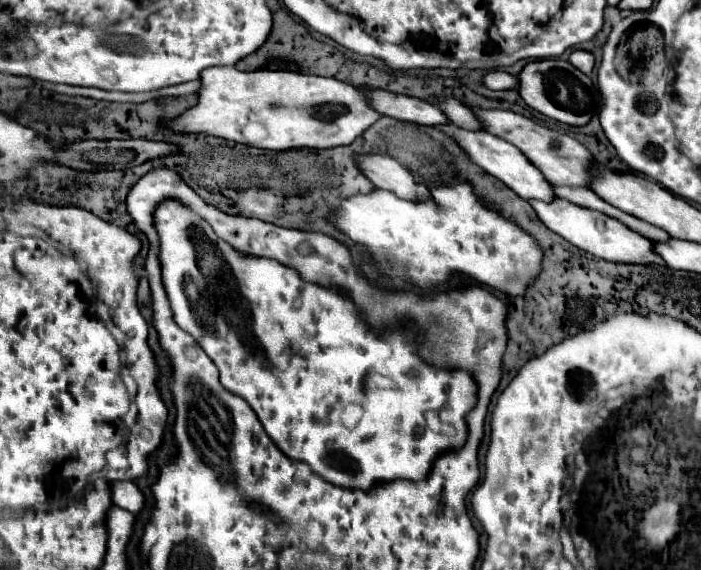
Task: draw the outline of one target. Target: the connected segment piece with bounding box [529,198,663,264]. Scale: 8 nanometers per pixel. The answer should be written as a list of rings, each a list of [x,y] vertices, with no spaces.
[[[553,198],[551,202],[529,202],[531,208],[537,212],[541,222],[553,230],[555,234],[563,236],[567,242],[575,244],[577,248],[591,252],[603,260],[611,262],[629,262],[629,264],[663,264],[653,252],[651,252],[651,242],[643,238],[641,234],[633,234],[633,230],[625,228],[621,222],[597,212],[589,210],[577,204],[571,204],[563,198]]]

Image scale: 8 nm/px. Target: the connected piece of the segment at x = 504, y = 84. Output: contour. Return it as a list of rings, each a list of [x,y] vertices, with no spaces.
[[[487,72],[483,76],[483,84],[489,90],[509,90],[517,86],[517,76],[511,76],[507,72]]]

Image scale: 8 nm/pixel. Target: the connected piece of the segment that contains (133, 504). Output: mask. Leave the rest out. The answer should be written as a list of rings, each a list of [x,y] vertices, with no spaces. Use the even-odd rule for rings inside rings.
[[[113,482],[111,494],[113,494],[115,506],[129,510],[131,514],[139,514],[143,510],[145,496],[135,482]]]

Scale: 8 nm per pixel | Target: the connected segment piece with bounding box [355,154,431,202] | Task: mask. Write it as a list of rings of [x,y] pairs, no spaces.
[[[355,156],[361,172],[381,190],[389,190],[395,196],[409,200],[409,202],[425,202],[431,192],[429,188],[423,184],[419,184],[411,172],[407,172],[405,168],[401,168],[401,164],[393,158],[387,156]]]

